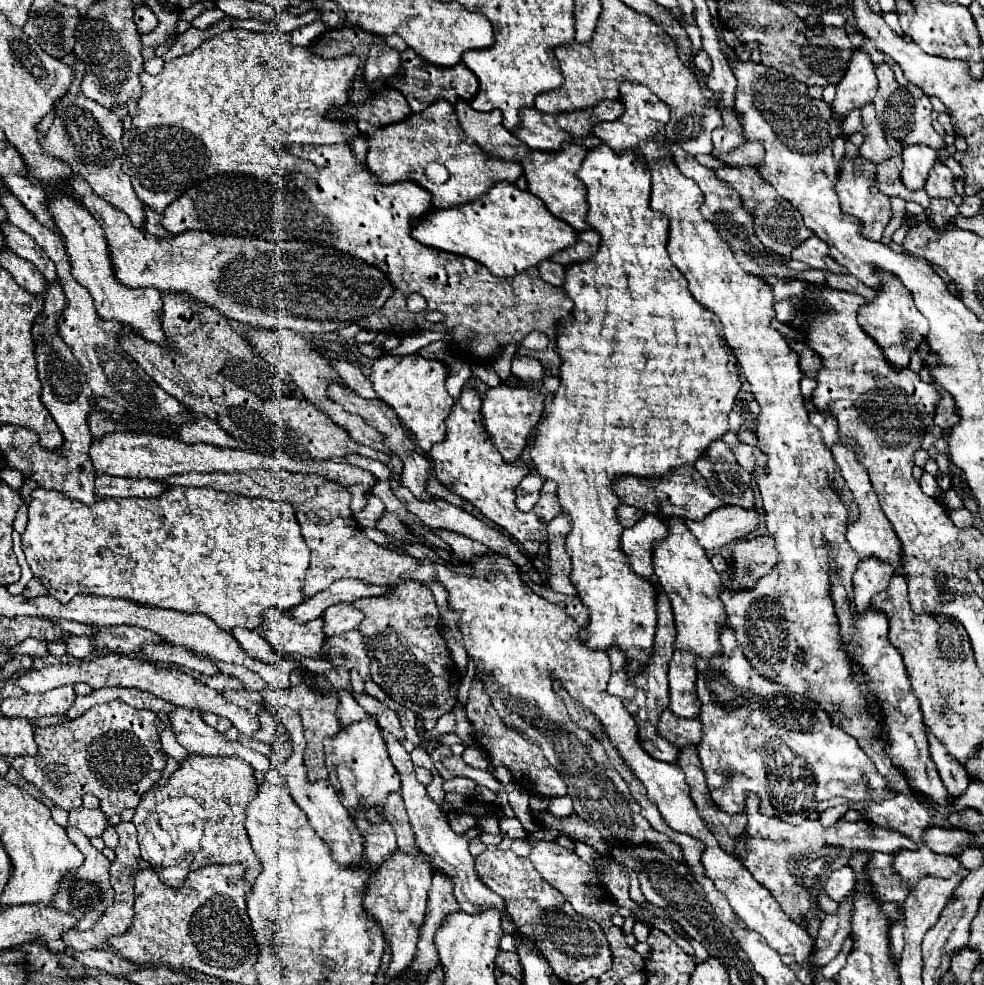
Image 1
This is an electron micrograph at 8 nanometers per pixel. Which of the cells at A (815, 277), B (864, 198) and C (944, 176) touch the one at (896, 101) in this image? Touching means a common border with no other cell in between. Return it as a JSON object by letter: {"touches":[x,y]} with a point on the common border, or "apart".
{"A":"apart","B":"apart","C":"apart"}

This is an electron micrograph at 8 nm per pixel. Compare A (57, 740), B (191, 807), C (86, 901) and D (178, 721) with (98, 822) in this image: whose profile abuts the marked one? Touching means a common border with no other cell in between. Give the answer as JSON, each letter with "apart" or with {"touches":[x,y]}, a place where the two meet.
{"A":{"touches":[103,812]},"B":"apart","C":{"touches":[80,830]},"D":"apart"}

